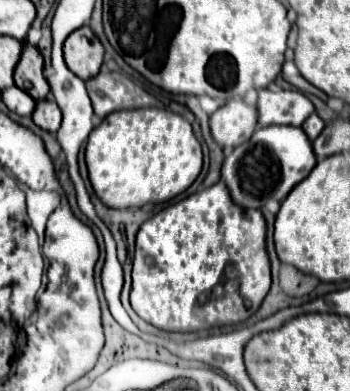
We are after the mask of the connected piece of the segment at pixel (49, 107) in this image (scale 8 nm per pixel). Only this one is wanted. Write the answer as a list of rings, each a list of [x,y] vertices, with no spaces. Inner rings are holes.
[[[42,99],[42,101],[36,101],[32,119],[38,127],[42,127],[50,133],[56,133],[60,127],[60,121],[62,121],[62,113],[60,113],[60,107],[52,99]]]

